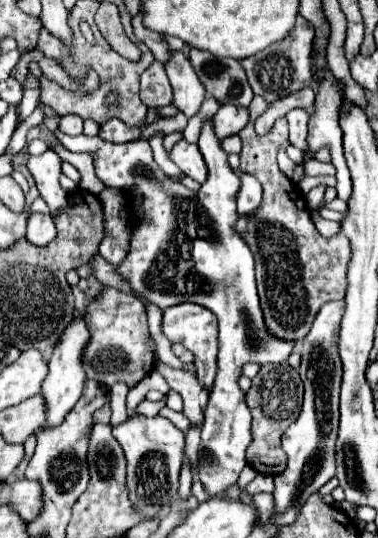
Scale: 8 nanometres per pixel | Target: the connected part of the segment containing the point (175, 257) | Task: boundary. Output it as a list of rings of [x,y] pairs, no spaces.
[[[207,118],[201,126],[201,136],[198,139],[198,147],[209,166],[209,178],[207,182],[197,190],[187,190],[181,182],[171,182],[161,168],[153,160],[153,152],[147,140],[135,140],[125,144],[115,144],[101,140],[99,136],[67,136],[59,130],[55,132],[61,144],[71,152],[87,152],[93,156],[95,172],[101,182],[105,182],[111,188],[117,190],[133,190],[137,204],[135,210],[139,210],[139,216],[145,220],[133,220],[131,232],[131,248],[127,258],[117,266],[119,274],[129,280],[131,288],[145,298],[149,298],[159,308],[169,308],[181,302],[195,302],[205,308],[209,308],[217,320],[219,320],[219,356],[217,356],[217,378],[213,384],[213,390],[209,394],[209,402],[205,408],[205,422],[201,428],[201,444],[199,444],[199,480],[205,486],[205,490],[211,496],[223,496],[223,490],[237,482],[245,460],[245,450],[251,444],[251,410],[243,398],[243,392],[237,384],[241,378],[241,368],[247,362],[273,362],[273,364],[285,364],[289,354],[295,348],[295,342],[285,342],[283,338],[273,338],[269,330],[265,330],[265,318],[261,314],[261,304],[257,296],[255,286],[255,268],[253,268],[253,254],[249,246],[245,246],[245,240],[233,230],[233,222],[237,222],[237,186],[241,186],[239,174],[229,166],[225,150],[221,150],[221,142],[217,134],[213,134],[213,120]]]

